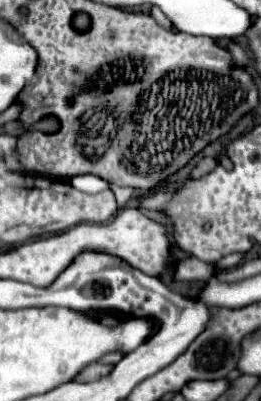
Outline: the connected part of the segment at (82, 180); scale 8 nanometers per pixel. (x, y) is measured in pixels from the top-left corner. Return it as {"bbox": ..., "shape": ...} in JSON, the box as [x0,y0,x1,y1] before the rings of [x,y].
{"bbox":[71,175,109,193],"shape":[[[77,175],[77,177],[73,177],[71,183],[75,189],[85,191],[85,193],[97,193],[97,191],[103,191],[109,187],[109,183],[105,183],[99,177],[93,177],[93,175]]]}

